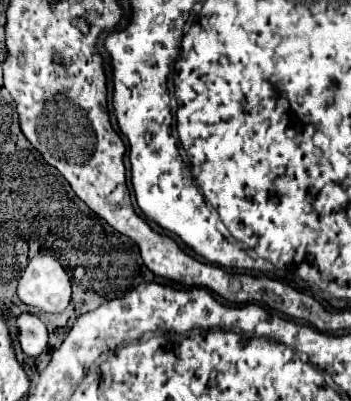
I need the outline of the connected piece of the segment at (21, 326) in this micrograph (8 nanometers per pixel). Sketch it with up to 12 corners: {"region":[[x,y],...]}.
{"region":[[37,315],[17,317],[21,349],[37,357],[47,349],[47,329]]}

